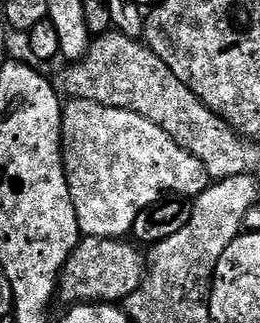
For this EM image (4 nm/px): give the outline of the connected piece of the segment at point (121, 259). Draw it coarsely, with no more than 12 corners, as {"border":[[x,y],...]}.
{"border":[[84,236],[60,271],[59,299],[123,302],[146,256],[124,238]]}

